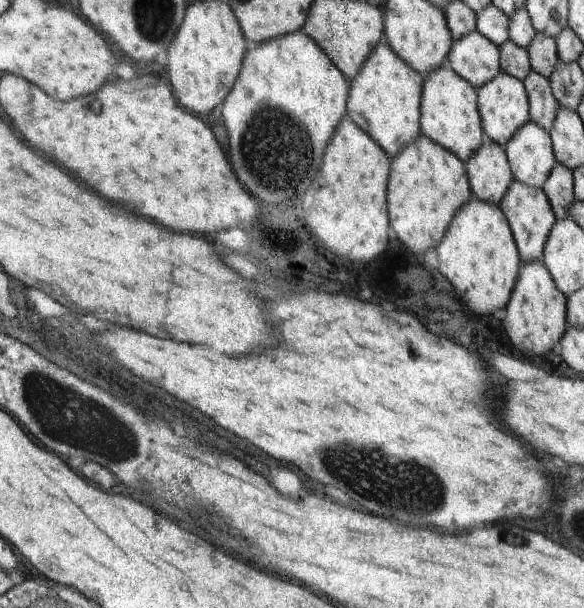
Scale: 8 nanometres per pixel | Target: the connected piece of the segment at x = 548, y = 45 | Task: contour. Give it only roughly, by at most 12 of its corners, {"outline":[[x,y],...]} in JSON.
{"outline":[[537,33],[532,70],[550,78],[560,62],[556,38]]}

